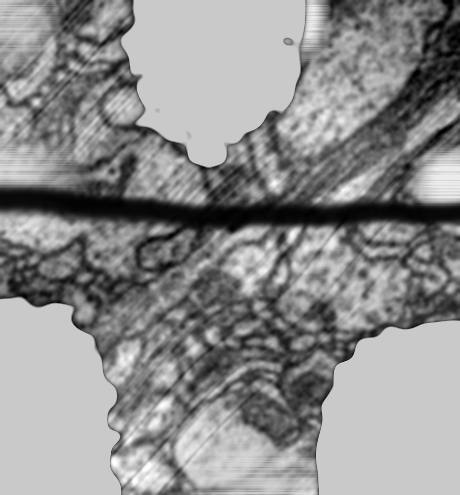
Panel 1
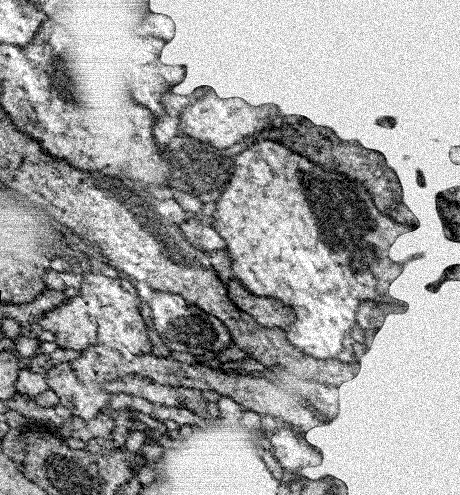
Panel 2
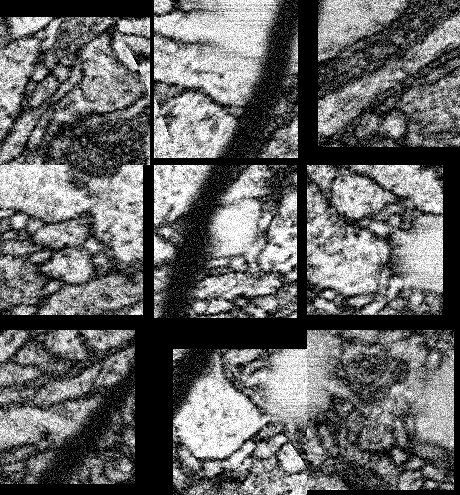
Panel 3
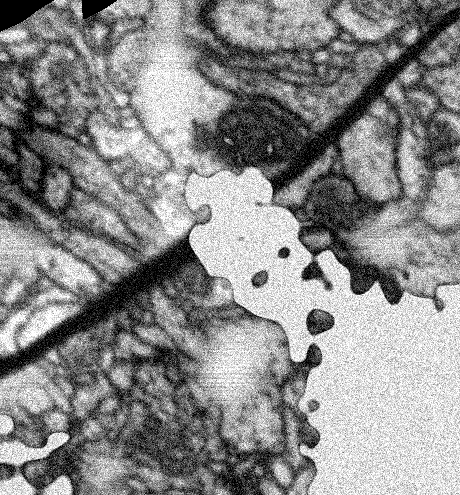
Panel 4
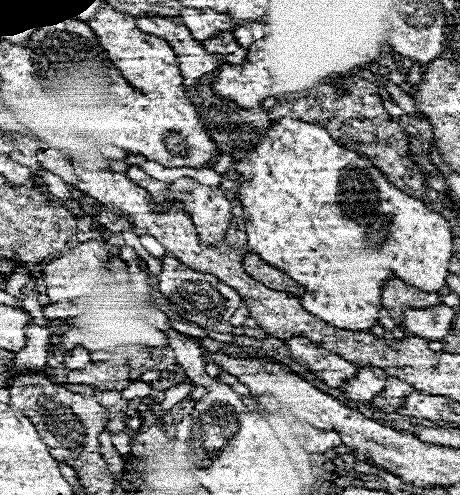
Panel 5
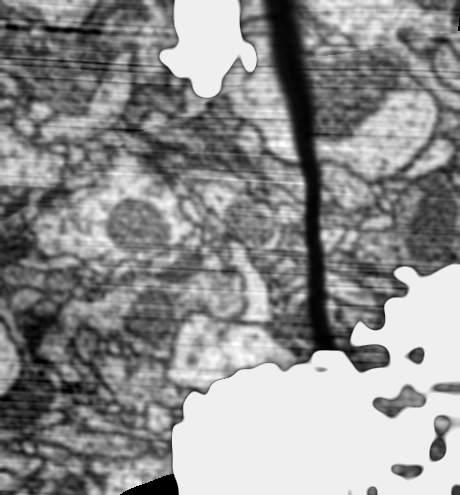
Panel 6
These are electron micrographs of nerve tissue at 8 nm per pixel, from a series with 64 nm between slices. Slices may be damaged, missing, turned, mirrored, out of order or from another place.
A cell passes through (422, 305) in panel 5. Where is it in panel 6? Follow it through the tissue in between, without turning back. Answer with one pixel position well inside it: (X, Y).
(351, 193)

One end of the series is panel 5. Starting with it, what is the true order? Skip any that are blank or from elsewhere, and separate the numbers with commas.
5, 2, 4, 3, 1, 6

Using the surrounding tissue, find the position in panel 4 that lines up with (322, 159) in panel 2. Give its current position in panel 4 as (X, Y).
(310, 127)

